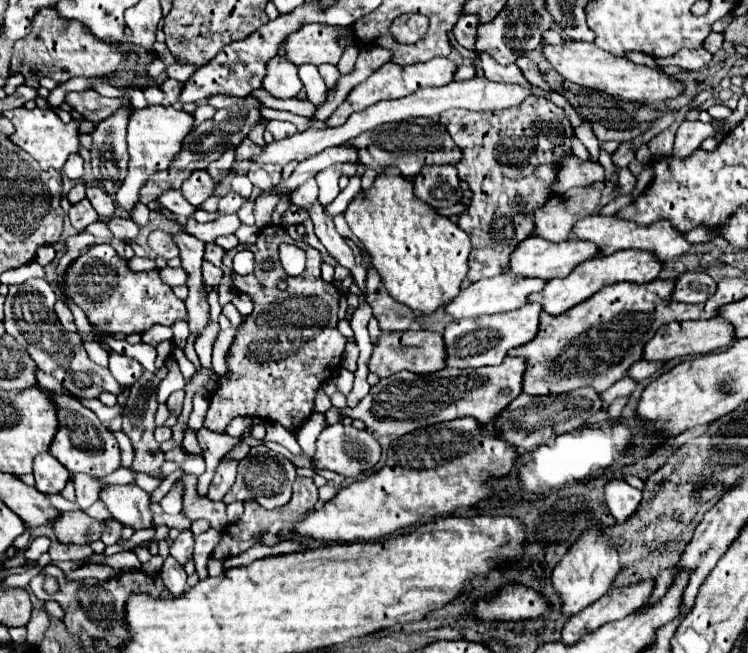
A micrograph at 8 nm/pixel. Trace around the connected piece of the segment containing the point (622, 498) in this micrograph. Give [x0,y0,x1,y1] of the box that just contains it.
[606,480,642,524]

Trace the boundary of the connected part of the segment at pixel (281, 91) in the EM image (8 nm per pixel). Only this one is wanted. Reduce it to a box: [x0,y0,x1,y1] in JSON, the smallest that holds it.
[262,50,304,98]

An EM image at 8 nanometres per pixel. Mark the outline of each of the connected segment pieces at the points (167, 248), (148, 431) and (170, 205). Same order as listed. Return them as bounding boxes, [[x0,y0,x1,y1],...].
[[148,230,178,260],[122,372,166,480],[158,190,196,218]]

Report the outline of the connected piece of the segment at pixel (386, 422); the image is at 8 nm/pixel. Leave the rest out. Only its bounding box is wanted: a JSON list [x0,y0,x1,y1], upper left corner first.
[346,356,526,438]

